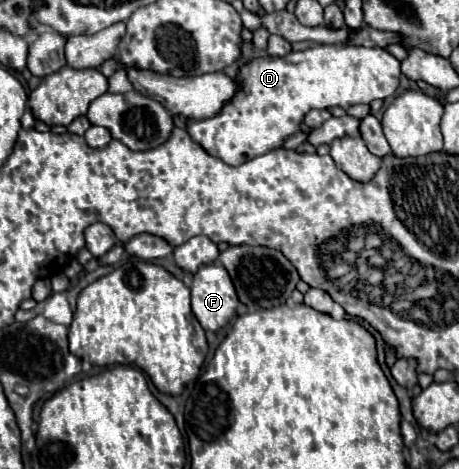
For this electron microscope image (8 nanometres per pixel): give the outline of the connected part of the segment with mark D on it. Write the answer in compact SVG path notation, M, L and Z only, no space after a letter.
M317 44L303 52L291 52L285 58L253 58L239 68L235 82L239 90L229 102L223 104L219 114L205 120L187 120L187 134L197 142L207 154L221 158L229 166L239 166L255 156L267 154L281 148L283 142L299 132L303 118L313 108L349 108L353 104L369 104L373 100L389 98L401 78L401 62L387 54L383 48L363 48L363 46L343 46L343 44Z

